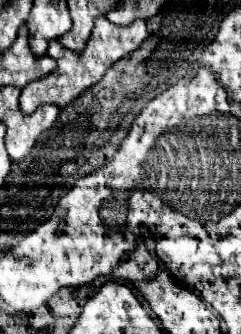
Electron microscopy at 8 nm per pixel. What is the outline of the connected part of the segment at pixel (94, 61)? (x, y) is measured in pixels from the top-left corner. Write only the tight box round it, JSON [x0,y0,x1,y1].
[20,16,148,114]

